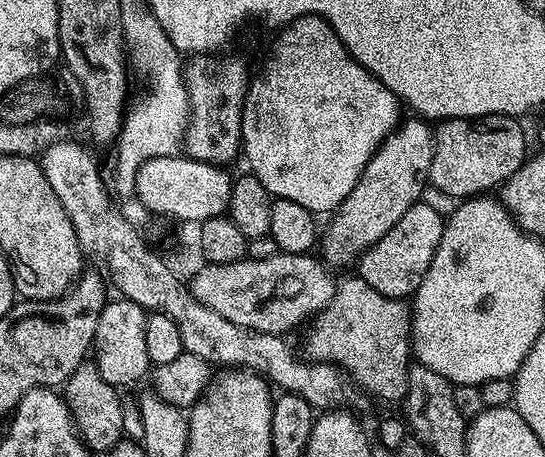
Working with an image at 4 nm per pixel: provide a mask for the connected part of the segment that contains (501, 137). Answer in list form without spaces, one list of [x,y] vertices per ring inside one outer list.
[[[445,119],[434,136],[429,185],[450,198],[458,198],[454,200],[482,196],[493,186],[494,189],[501,187],[528,157],[526,134],[518,124],[514,120]]]

